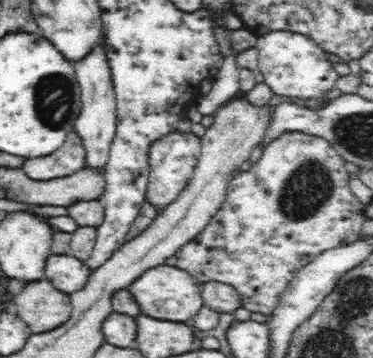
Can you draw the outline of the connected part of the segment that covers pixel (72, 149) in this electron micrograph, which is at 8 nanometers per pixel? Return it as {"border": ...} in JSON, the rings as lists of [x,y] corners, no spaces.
{"border":[[[76,131],[68,135],[67,141],[58,151],[47,158],[32,158],[23,163],[24,172],[37,182],[48,182],[64,178],[86,169],[85,148]]]}

